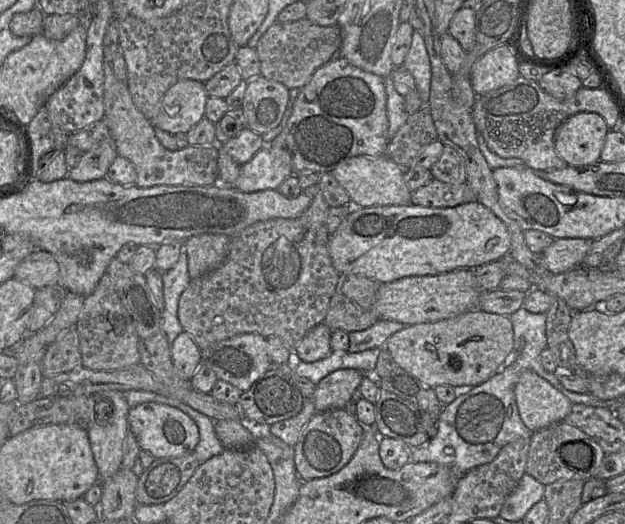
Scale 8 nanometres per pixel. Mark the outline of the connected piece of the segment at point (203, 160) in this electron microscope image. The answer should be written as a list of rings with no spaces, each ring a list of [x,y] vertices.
[[[103,56],[103,72],[104,72],[104,120],[107,122],[110,128],[111,138],[114,140],[116,150],[119,156],[129,159],[133,164],[137,172],[136,185],[138,187],[153,187],[159,185],[181,185],[181,186],[212,186],[218,183],[219,168],[218,168],[218,144],[213,145],[188,145],[184,149],[176,151],[170,151],[166,149],[156,138],[154,126],[148,118],[135,106],[132,100],[132,96],[129,92],[127,83],[118,80],[112,70],[112,63],[104,61]]]

